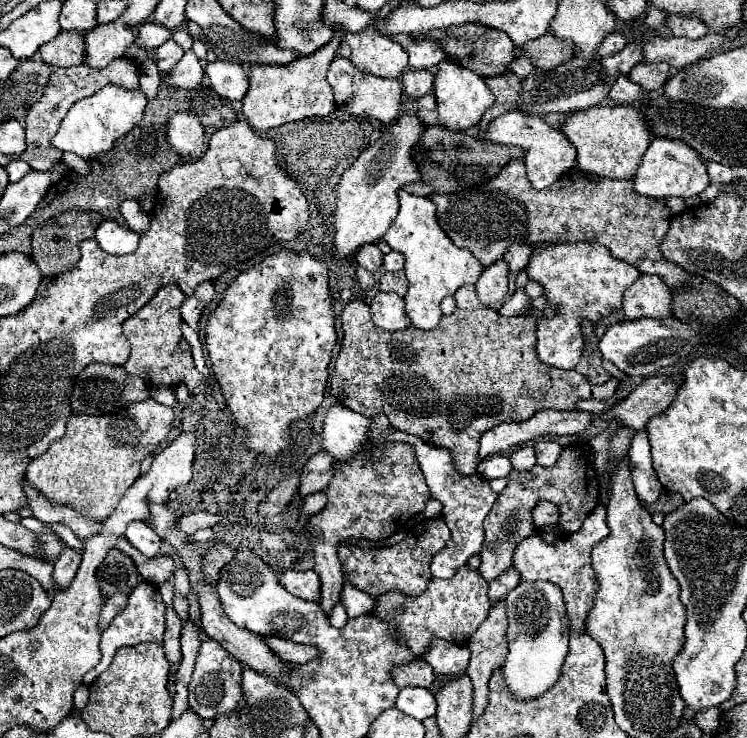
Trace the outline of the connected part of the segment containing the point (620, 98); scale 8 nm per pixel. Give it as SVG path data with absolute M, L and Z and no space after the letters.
M619 75L609 91L609 99L617 105L631 105L635 99L643 99L643 95L649 95L649 91L643 91L637 83L631 83L627 75Z

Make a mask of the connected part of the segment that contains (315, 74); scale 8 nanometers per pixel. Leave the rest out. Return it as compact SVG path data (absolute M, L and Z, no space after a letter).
M335 31L335 37L329 45L321 47L313 55L299 57L289 65L251 65L249 71L249 91L243 97L243 115L249 125L257 131L267 131L281 127L285 123L309 119L313 115L329 115L335 111L337 103L333 101L333 91L325 81L327 67L337 55L341 43L341 33Z

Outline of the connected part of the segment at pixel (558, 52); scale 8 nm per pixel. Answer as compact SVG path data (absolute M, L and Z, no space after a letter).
M547 33L531 43L525 43L523 47L515 47L515 55L531 55L531 61L537 69L551 71L573 57L573 47L569 41L555 39L551 33Z

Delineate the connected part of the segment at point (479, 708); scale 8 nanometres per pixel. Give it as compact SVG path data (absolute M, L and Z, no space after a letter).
M495 603L489 617L479 625L479 629L469 639L471 663L467 675L473 681L473 719L483 713L487 707L487 681L495 669L501 667L507 657L507 613L505 603Z

